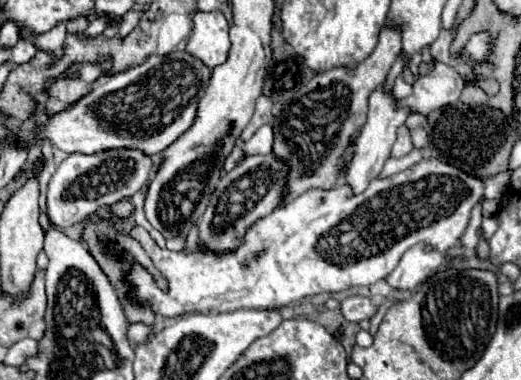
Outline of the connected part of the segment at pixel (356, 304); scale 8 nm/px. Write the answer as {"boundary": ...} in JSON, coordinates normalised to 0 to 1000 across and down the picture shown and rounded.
{"boundary":[[[666,779],[666,784],[655,789],[651,816],[655,816],[662,842],[693,847],[697,837],[712,837],[724,811],[712,795],[712,784],[701,784],[701,779]]]}

